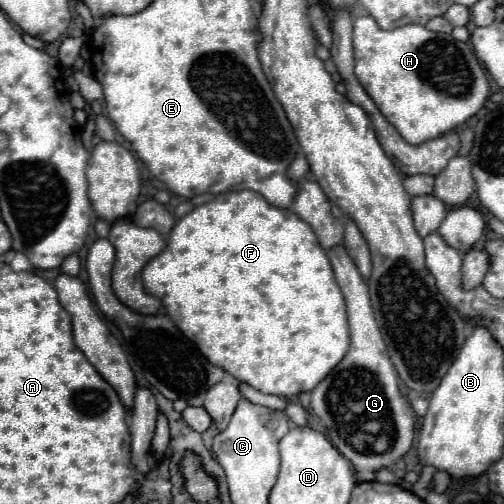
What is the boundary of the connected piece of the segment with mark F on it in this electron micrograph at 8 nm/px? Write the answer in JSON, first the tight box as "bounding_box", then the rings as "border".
{"bounding_box":[142,190,350,398],"border":[[[254,190],[218,194],[214,200],[194,208],[184,218],[180,218],[168,236],[166,248],[156,258],[152,258],[152,262],[148,262],[148,266],[144,266],[142,282],[144,282],[144,288],[148,290],[148,294],[162,300],[166,314],[172,318],[172,322],[176,322],[176,326],[182,330],[182,334],[190,342],[196,344],[196,348],[208,358],[208,362],[212,362],[214,366],[220,366],[222,370],[232,374],[238,382],[250,384],[252,388],[256,388],[264,394],[290,398],[300,392],[310,392],[318,382],[322,382],[332,372],[332,368],[344,358],[344,354],[348,352],[348,346],[350,346],[344,298],[342,298],[342,292],[334,280],[334,272],[328,262],[328,256],[320,248],[314,230],[304,220],[300,220],[294,212],[270,206]]]}

